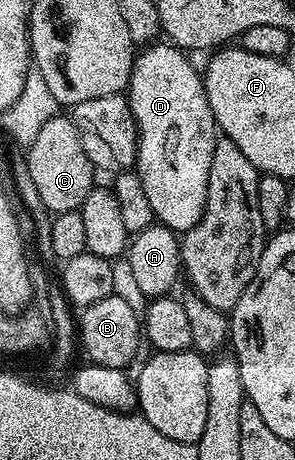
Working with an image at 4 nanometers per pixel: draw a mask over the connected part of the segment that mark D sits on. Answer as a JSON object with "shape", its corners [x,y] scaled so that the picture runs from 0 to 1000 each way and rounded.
{"shape":[[[525,89],[492,104],[495,111],[464,122],[454,133],[454,148],[441,161],[441,185],[434,191],[434,213],[441,235],[454,248],[454,261],[468,274],[468,343],[461,348],[461,370],[488,420],[502,420],[502,437],[522,457],[522,474],[532,483],[553,485],[563,493],[580,493],[597,507],[627,507],[637,498],[651,498],[651,489],[664,489],[664,480],[678,480],[678,472],[692,463],[692,446],[698,443],[698,422],[705,420],[705,367],[719,367],[719,324],[725,309],[746,300],[742,287],[732,283],[732,270],[719,254],[719,237],[705,228],[705,211],[698,209],[698,185],[688,165],[631,130],[634,113],[610,102],[593,100],[576,89]]]}

